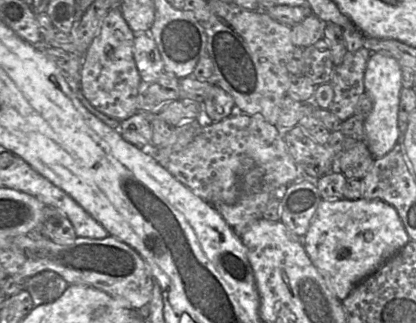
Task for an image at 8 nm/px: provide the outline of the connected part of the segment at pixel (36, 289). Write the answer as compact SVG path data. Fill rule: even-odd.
M42 271L26 282L35 307L57 300L69 286L68 282L54 271Z

